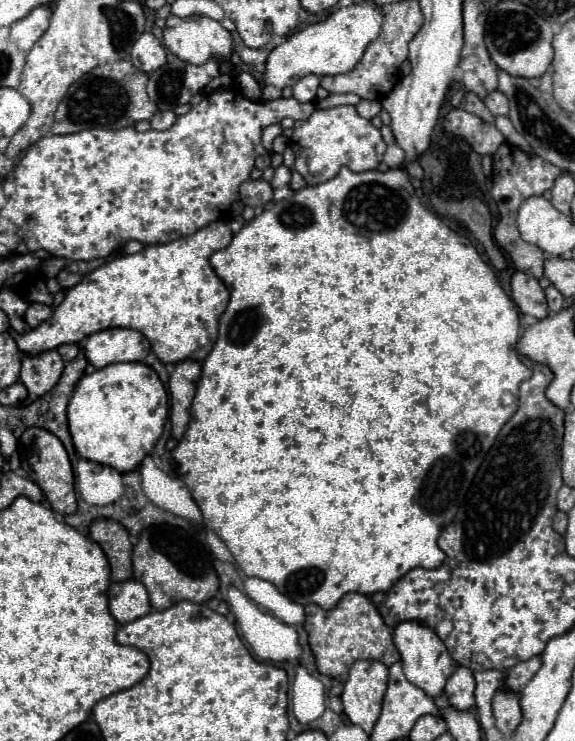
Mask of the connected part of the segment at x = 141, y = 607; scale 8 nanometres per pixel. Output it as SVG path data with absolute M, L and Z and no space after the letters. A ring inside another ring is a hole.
M138 580L114 582L108 590L110 612L120 624L128 624L140 616L146 616L152 606L148 600L148 590Z

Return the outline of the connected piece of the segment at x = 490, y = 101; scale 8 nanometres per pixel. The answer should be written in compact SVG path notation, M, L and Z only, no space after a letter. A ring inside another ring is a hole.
M494 90L484 98L484 104L492 112L492 116L508 116L508 98L502 92Z

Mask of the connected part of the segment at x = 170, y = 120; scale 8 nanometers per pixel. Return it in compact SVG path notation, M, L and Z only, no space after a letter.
M156 112L150 124L154 130L168 130L174 124L174 120L176 120L174 112Z

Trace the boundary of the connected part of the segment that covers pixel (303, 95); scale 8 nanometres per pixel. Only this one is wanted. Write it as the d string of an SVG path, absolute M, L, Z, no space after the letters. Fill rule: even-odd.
M304 76L296 82L296 86L292 86L294 98L300 102L314 102L316 100L316 90L320 86L320 78L318 76Z

